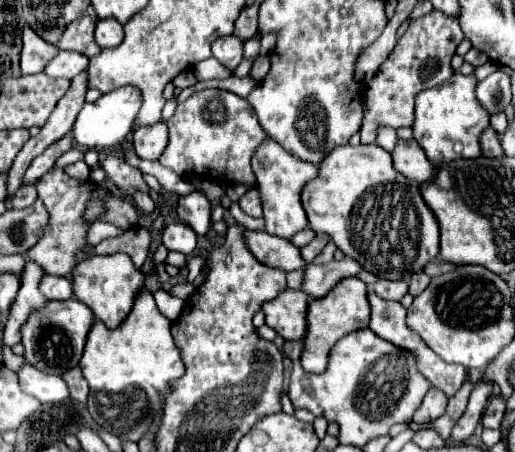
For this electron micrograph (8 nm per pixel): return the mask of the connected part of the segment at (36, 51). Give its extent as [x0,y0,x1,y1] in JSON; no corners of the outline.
[21,28,57,74]

